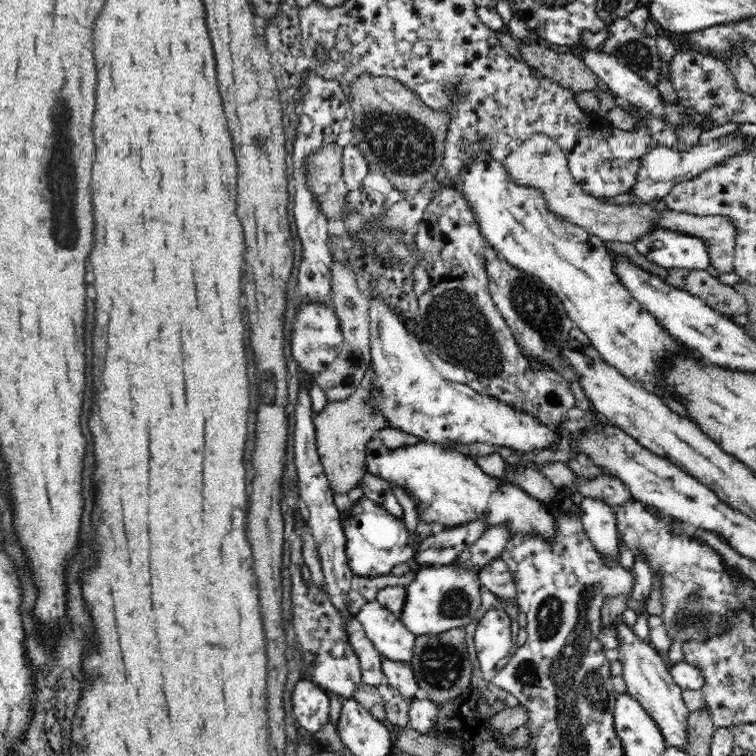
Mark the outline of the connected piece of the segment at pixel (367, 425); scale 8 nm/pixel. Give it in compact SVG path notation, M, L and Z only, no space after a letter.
M368 364L360 386L346 400L327 401L319 413L313 414L317 453L334 494L348 494L350 490L360 488L361 480L367 473L366 445L376 430L388 426L386 417L374 408L377 406L373 402L373 392L370 392Z

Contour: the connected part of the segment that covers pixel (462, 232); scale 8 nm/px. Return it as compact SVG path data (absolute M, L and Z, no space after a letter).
M440 187L434 192L434 198L422 212L416 247L422 253L420 262L414 266L414 293L418 296L418 314L410 326L410 331L420 341L423 351L437 354L440 359L464 368L468 382L476 380L487 394L532 414L546 426L556 427L562 422L562 414L574 408L576 398L570 391L570 384L564 377L552 369L544 369L536 363L530 363L520 352L519 343L513 337L511 329L496 307L489 292L489 279L486 271L487 258L491 259L491 249L481 236L479 223L472 214L470 205L462 195L452 187Z

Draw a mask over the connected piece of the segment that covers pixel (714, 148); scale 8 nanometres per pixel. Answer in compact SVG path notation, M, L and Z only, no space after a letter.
M730 133L719 139L712 139L707 144L696 145L692 149L682 152L655 143L654 148L648 150L643 156L635 185L630 192L635 194L642 202L658 203L662 201L664 196L670 194L671 187L674 184L690 178L696 178L707 167L715 166L716 163L722 163L728 155L734 155L736 152L743 150L744 147L747 147L754 140L755 138L742 138L734 135L734 133Z

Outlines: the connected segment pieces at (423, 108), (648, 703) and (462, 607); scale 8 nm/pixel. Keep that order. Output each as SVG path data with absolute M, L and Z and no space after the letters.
M360 74L354 82L350 82L348 105L352 106L353 115L356 116L353 118L356 128L352 132L357 147L368 162L378 164L394 189L408 193L422 191L426 182L436 177L445 155L445 138L450 120L448 110L434 110L397 79L373 74Z
M618 617L612 626L617 630L617 638L619 638L618 660L622 662L622 672L626 686L627 693L639 704L642 704L646 713L656 722L658 728L662 732L666 740L667 747L674 747L678 750L684 751L687 742L687 719L689 718L689 711L684 703L682 692L664 660L650 641L638 638L634 634L632 627L624 625L622 617Z
M454 562L415 568L412 582L405 586L406 600L399 615L400 621L416 637L465 627L476 618L480 608L480 586L478 572L462 569Z

